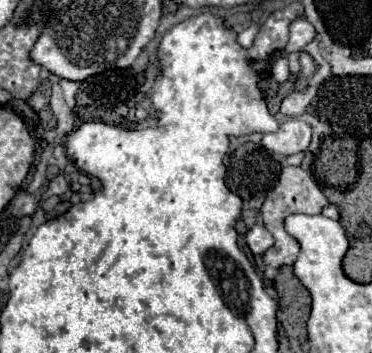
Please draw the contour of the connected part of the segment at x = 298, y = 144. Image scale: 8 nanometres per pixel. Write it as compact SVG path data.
M289 118L279 124L277 132L263 134L261 146L273 154L289 156L297 152L305 152L311 142L311 126L299 118Z

